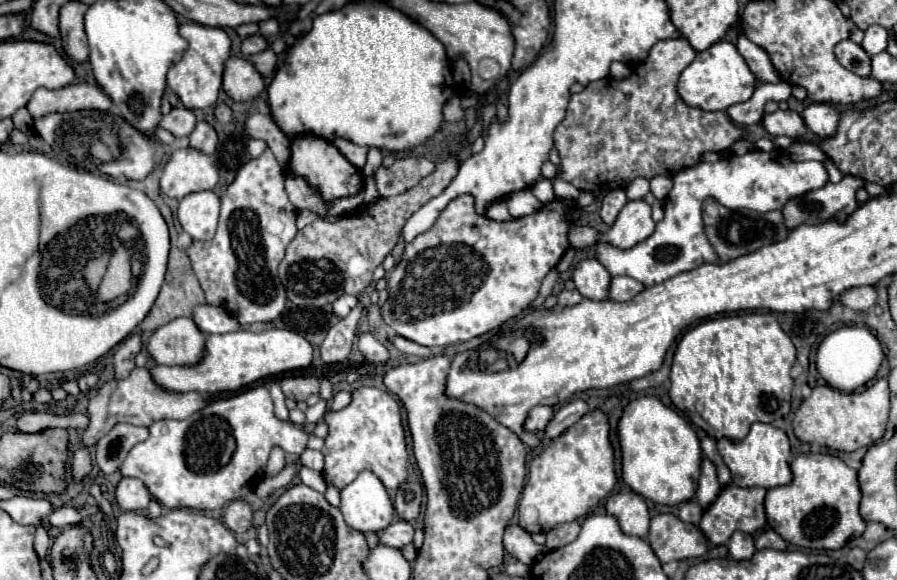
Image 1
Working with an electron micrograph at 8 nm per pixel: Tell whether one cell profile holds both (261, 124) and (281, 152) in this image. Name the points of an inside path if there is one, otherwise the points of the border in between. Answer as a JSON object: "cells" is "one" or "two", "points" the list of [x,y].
{"cells":"one","points":[[277,135]]}

